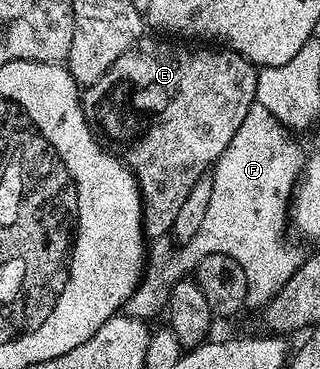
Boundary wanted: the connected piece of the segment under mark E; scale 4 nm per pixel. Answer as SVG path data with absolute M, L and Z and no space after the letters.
M142 36L127 52L123 52L123 56L119 56L119 60L115 60L115 64L111 64L111 68L99 80L95 80L95 84L84 87L81 94L81 107L85 109L85 117L102 135L106 134L111 141L114 142L116 153L122 162L129 167L129 171L133 173L133 177L137 180L137 187L141 189L141 217L143 219L143 233L146 239L161 238L164 234L168 235L172 231L175 224L175 216L179 216L179 208L183 208L183 200L187 200L191 188L195 188L195 184L203 177L206 177L207 171L220 158L223 151L227 148L227 144L231 144L231 136L235 136L235 132L239 132L239 124L243 124L243 120L247 117L247 112L251 109L254 102L257 101L256 96L256 80L258 67L243 57L236 54L234 50L228 48L217 48L221 50L192 50L189 46L176 46L176 41L165 40L169 42L160 42L157 38L149 38L150 36Z

